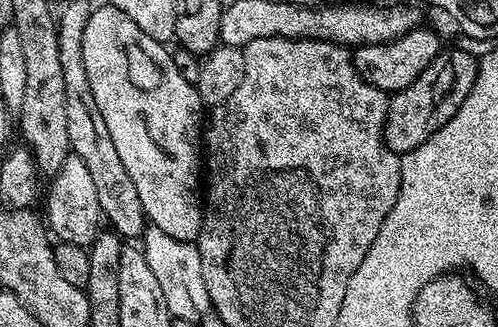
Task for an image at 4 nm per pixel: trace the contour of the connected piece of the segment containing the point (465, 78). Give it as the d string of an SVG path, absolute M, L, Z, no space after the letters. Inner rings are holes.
M459 46L446 47L411 86L392 93L385 123L385 141L392 152L404 154L415 150L415 146L423 146L435 130L447 126L447 122L455 118L459 106L463 106L463 98L467 98L471 86L475 86L477 62L478 57Z

